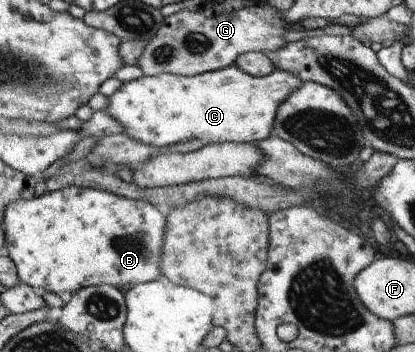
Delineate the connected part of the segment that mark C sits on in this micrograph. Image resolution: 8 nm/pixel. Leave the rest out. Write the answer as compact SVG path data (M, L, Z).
M237 65L195 76L143 76L135 81L122 83L121 87L108 97L108 106L103 111L120 123L123 128L121 134L125 137L131 137L133 141L145 143L156 150L179 145L189 139L199 139L204 145L224 142L254 143L271 136L279 105L303 83L299 77L283 69L274 70L265 77L251 77Z

